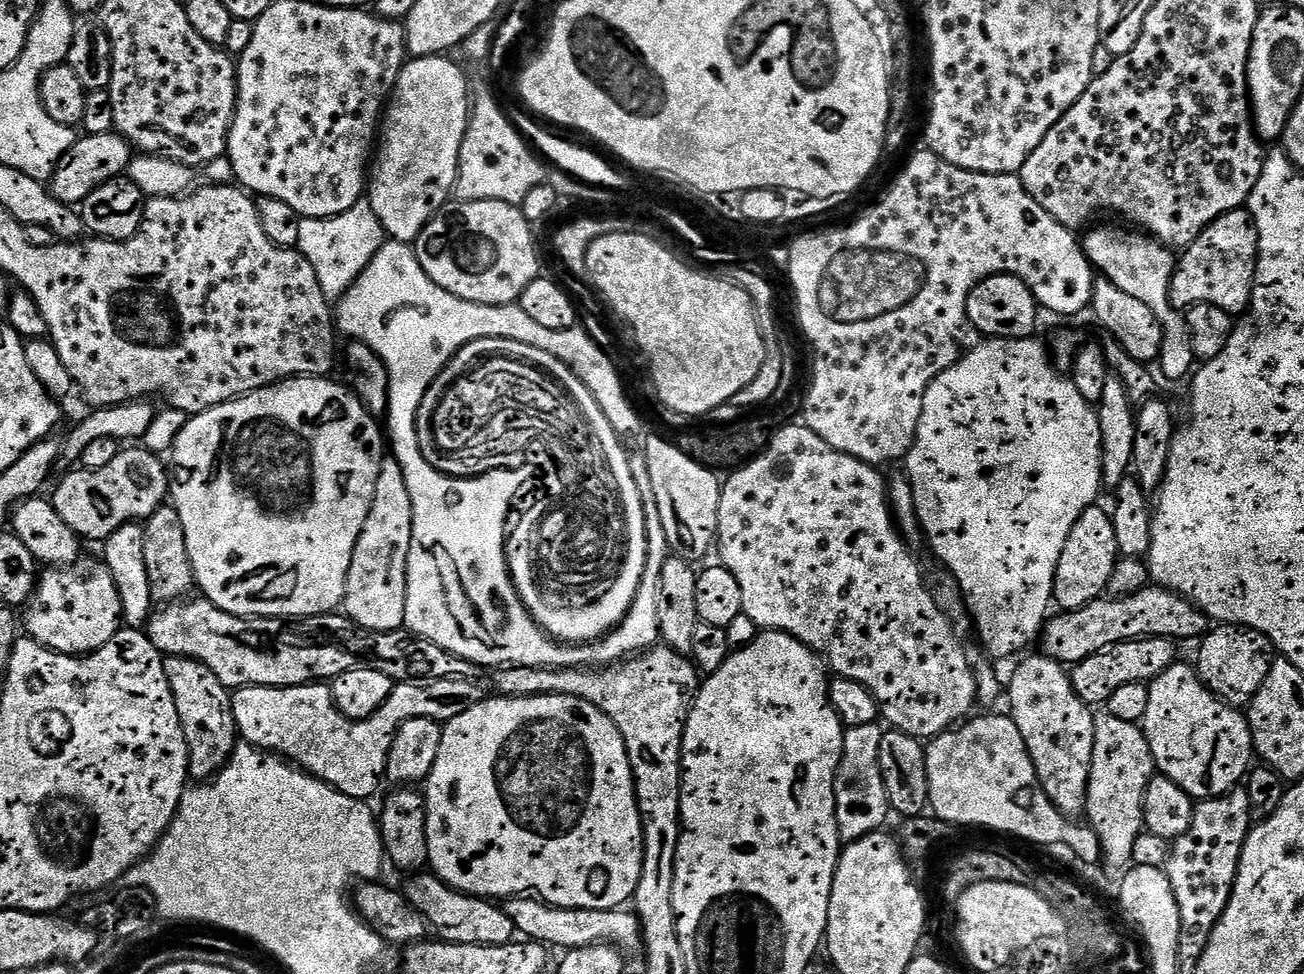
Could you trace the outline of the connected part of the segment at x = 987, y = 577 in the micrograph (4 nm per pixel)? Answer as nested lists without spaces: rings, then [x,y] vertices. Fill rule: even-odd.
[[[988,338],[977,348],[965,351],[960,361],[950,366],[924,392],[922,398],[922,418],[918,418],[918,430],[912,448],[906,457],[906,475],[912,483],[912,493],[916,498],[918,519],[922,525],[923,535],[928,536],[936,556],[944,560],[946,567],[952,571],[954,579],[960,583],[964,591],[964,600],[972,611],[972,620],[976,623],[976,632],[988,652],[993,652],[998,659],[1004,660],[1015,652],[1023,653],[1027,644],[1037,643],[1042,629],[1049,619],[1048,607],[1053,607],[1052,591],[1056,585],[1058,558],[1062,558],[1062,550],[1066,550],[1066,538],[1070,538],[1070,530],[1074,530],[1074,522],[1082,518],[1087,508],[1093,507],[1102,493],[1104,474],[1102,472],[1102,426],[1100,413],[1082,394],[1078,394],[1078,386],[1067,375],[1057,371],[1052,376],[1052,396],[1032,406],[1032,354],[1041,343],[1039,339],[1002,340]]]

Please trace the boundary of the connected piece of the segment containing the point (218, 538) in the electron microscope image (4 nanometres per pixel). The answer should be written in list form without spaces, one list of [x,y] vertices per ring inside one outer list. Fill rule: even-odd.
[[[293,376],[248,392],[237,400],[227,400],[210,410],[197,412],[185,423],[170,451],[171,467],[174,469],[170,504],[178,510],[178,518],[182,518],[182,530],[186,530],[186,550],[190,550],[196,588],[204,591],[201,592],[203,599],[230,614],[249,618],[327,616],[343,605],[352,555],[362,534],[362,526],[366,526],[366,518],[374,502],[374,490],[378,486],[378,474],[386,459],[386,432],[381,421],[379,424],[376,420],[379,419],[368,411],[368,405],[361,402],[351,387],[344,385],[343,388],[335,384],[332,378],[322,376]]]

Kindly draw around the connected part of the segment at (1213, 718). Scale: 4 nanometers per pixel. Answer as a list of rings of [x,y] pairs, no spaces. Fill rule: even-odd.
[[[1183,662],[1173,664],[1158,679],[1148,684],[1148,693],[1150,703],[1146,706],[1142,727],[1159,775],[1178,782],[1178,786],[1182,786],[1182,790],[1186,790],[1186,794],[1190,794],[1196,802],[1225,796],[1239,785],[1236,783],[1240,779],[1241,783],[1249,775],[1254,764],[1254,749],[1247,715],[1212,692],[1200,679],[1199,671],[1193,665],[1191,668]]]

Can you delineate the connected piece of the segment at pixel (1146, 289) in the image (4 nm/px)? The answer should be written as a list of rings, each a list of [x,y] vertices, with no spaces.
[[[1093,227],[1087,233],[1089,236],[1083,237],[1082,240],[1088,263],[1103,279],[1112,280],[1114,286],[1118,286],[1118,290],[1138,298],[1138,302],[1146,302],[1146,306],[1154,310],[1158,322],[1164,328],[1164,346],[1160,351],[1158,367],[1164,371],[1168,380],[1187,381],[1193,375],[1197,359],[1192,349],[1192,339],[1185,317],[1170,302],[1170,286],[1172,275],[1176,273],[1177,261],[1173,249],[1140,230],[1129,230],[1127,227],[1095,228]]]

